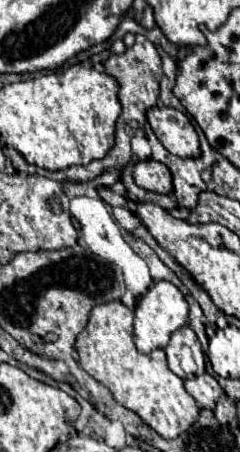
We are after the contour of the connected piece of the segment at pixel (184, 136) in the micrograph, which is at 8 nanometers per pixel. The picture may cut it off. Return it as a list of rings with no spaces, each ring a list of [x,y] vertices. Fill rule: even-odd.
[[[152,106],[146,112],[146,118],[156,138],[168,152],[182,158],[200,154],[198,134],[184,112],[178,112],[170,106]]]

